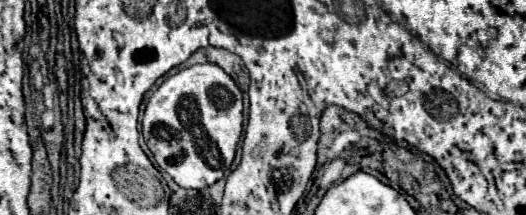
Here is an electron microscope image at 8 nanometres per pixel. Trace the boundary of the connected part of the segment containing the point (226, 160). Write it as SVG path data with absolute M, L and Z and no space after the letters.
M194 64L168 76L150 96L142 118L142 136L154 154L156 164L168 172L178 186L202 190L220 180L234 160L236 146L242 136L242 108L242 92L232 76L216 64Z

